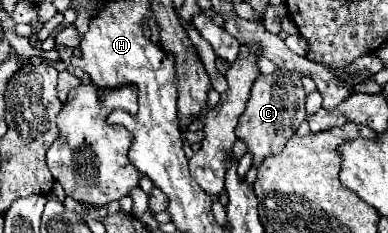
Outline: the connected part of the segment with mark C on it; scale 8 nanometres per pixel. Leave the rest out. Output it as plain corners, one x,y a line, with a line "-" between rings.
276,69
270,75
260,73
250,89
250,99
236,125
236,137
248,143
248,151
254,155
254,163
260,165
266,155
280,153
280,147
294,135
292,131
306,119
306,93
302,87
302,75
286,69

